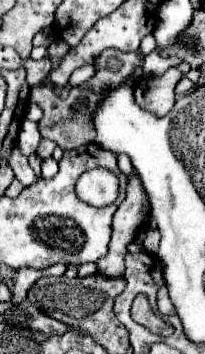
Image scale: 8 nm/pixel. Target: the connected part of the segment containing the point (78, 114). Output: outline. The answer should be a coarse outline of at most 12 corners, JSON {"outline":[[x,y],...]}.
{"outline":[[105,49],[95,75],[61,99],[33,87],[41,137],[77,149],[97,137],[93,113],[111,87],[143,61],[141,51]]}

